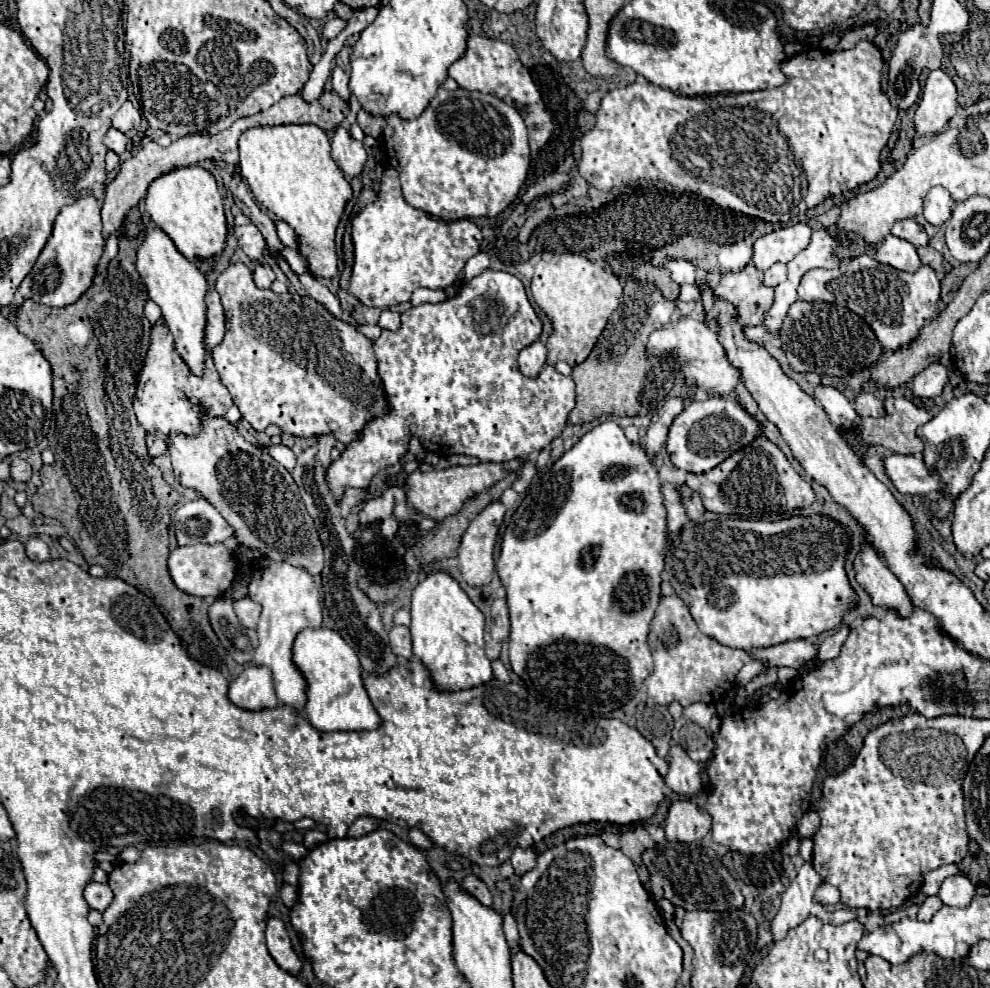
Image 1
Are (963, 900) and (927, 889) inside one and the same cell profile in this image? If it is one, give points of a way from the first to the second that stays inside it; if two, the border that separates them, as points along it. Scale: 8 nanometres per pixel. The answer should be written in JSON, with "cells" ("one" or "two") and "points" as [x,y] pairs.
{"cells":"two","points":[[938,896],[941,884],[948,877],[955,877],[956,875],[965,875]]}

